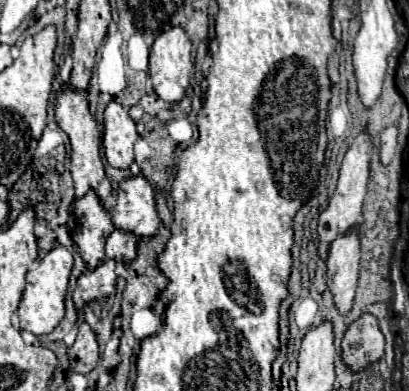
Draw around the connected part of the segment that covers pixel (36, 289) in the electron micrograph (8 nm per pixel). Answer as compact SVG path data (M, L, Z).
M64 246L52 248L38 262L34 276L26 278L26 288L18 306L18 318L20 318L22 330L40 336L40 334L50 334L58 326L58 322L64 318L64 296L68 288L70 268L72 268L72 254Z

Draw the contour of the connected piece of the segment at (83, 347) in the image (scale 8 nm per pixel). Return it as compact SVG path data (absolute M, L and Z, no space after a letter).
M86 322L78 324L76 342L68 348L68 366L72 372L88 374L98 362L98 342L92 328Z

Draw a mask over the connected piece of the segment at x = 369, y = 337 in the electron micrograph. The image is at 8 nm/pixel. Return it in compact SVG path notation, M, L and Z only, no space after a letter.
M362 314L350 324L342 338L342 362L352 372L362 372L370 362L378 362L384 356L384 336L378 322L370 314Z

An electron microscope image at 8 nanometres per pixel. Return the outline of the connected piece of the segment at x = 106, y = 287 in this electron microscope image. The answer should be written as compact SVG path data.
M106 258L100 266L90 268L80 274L80 278L76 282L76 290L74 290L76 308L82 312L82 308L88 302L92 302L100 296L112 294L114 286L116 286L116 260Z

